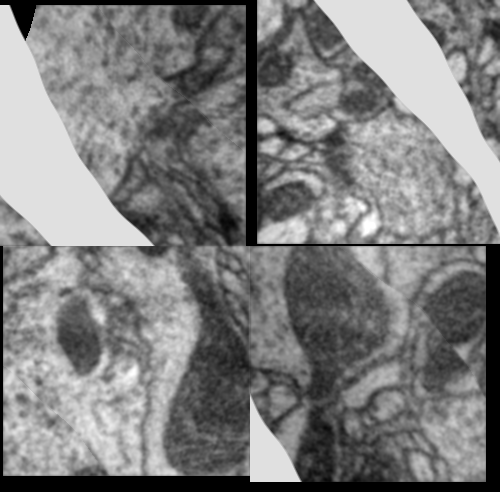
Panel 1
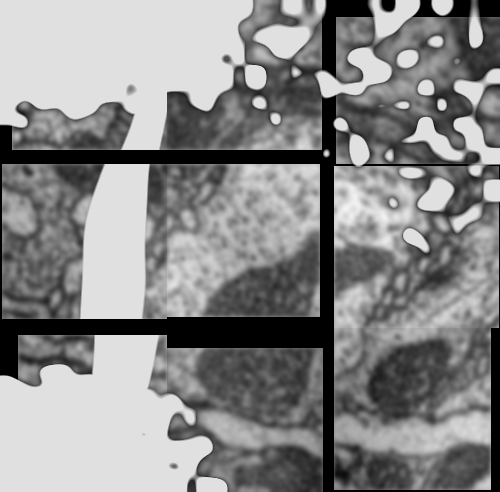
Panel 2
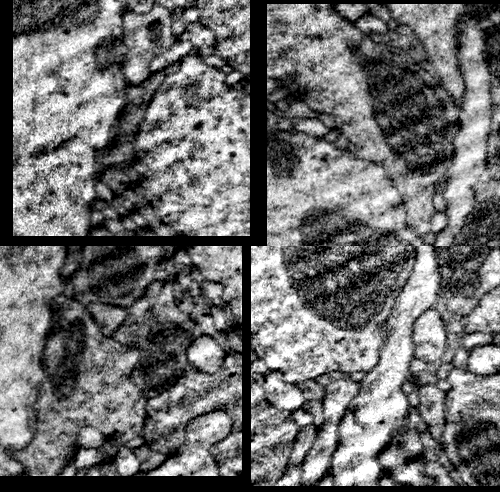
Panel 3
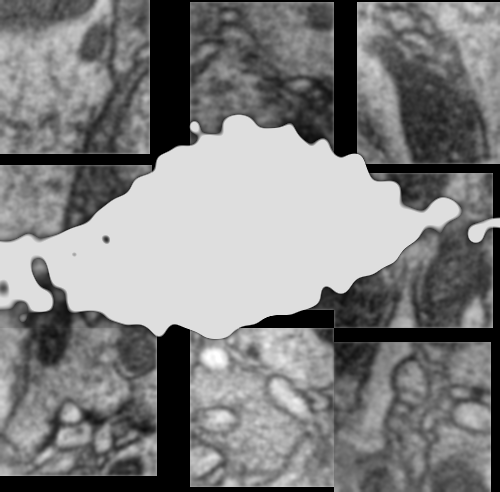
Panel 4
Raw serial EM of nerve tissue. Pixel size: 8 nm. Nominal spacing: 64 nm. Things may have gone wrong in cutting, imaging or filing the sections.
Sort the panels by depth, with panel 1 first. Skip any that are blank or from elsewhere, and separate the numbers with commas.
1, 4, 3, 2

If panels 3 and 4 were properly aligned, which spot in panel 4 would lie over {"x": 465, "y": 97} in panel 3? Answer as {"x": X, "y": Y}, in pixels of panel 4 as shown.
{"x": 494, "y": 119}

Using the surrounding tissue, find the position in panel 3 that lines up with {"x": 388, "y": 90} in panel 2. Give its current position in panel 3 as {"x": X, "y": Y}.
{"x": 92, "y": 106}

